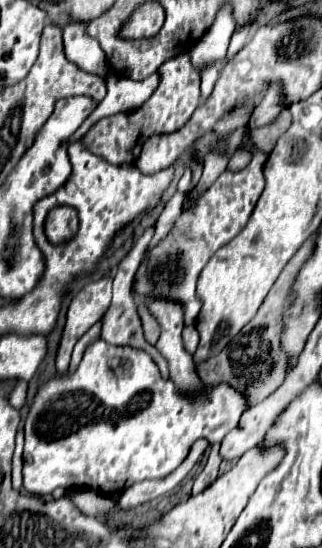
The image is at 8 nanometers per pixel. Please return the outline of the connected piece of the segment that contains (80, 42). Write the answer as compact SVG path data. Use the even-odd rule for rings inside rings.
M69 22L63 28L63 44L67 58L75 62L79 68L99 76L107 74L105 54L99 42L87 34L85 22Z

